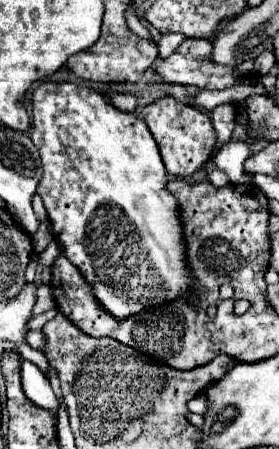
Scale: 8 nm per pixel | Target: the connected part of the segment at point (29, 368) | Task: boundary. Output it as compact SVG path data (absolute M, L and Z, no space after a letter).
M24 362L20 364L20 380L22 380L22 390L26 394L26 398L42 408L48 410L50 414L54 414L54 418L58 418L58 400L52 392L52 386L48 382L48 378L38 370L38 366L34 366L32 362Z

